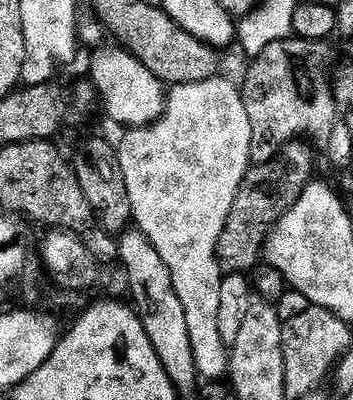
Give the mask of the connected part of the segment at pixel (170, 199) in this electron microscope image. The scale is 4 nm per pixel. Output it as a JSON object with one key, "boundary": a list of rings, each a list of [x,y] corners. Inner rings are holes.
{"boundary":[[[218,74],[203,82],[170,87],[161,119],[148,128],[128,129],[117,148],[119,166],[123,166],[123,178],[127,178],[127,194],[131,194],[133,224],[159,250],[159,258],[171,270],[175,294],[179,294],[179,302],[183,302],[187,314],[187,334],[191,338],[197,374],[205,382],[224,381],[229,370],[231,348],[223,342],[223,334],[219,334],[219,290],[223,273],[217,260],[217,247],[233,209],[235,194],[239,194],[239,186],[253,159],[251,118],[247,118],[245,97],[238,85],[236,88],[223,76]]]}

